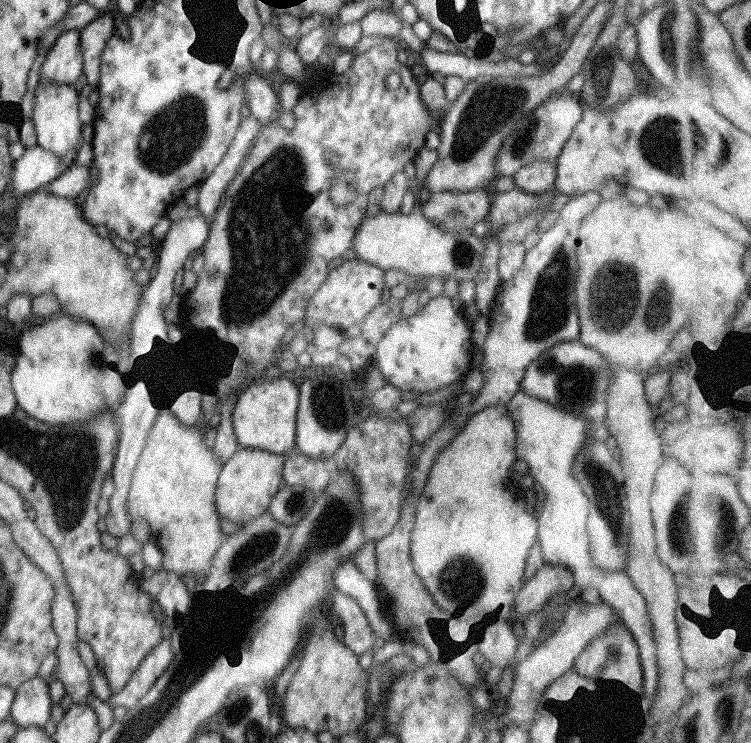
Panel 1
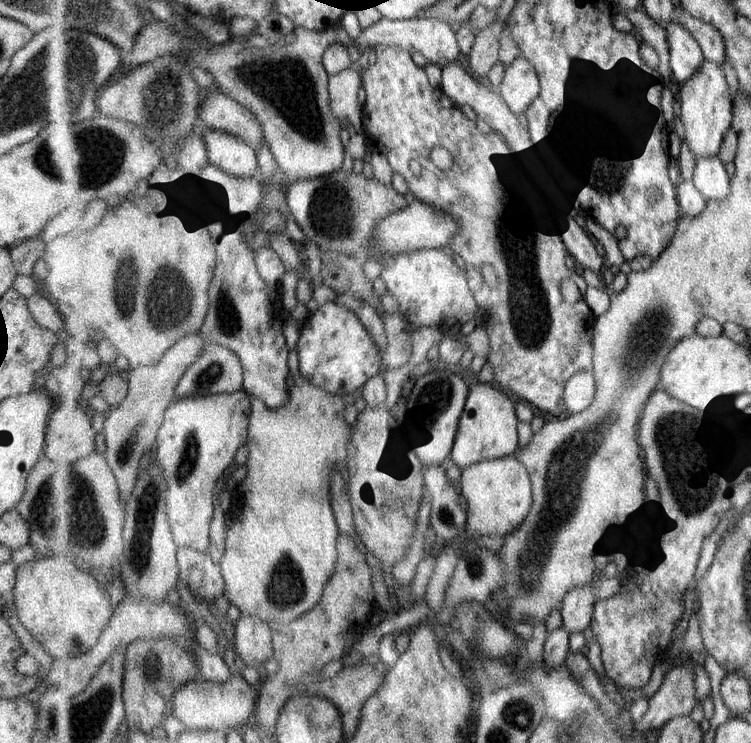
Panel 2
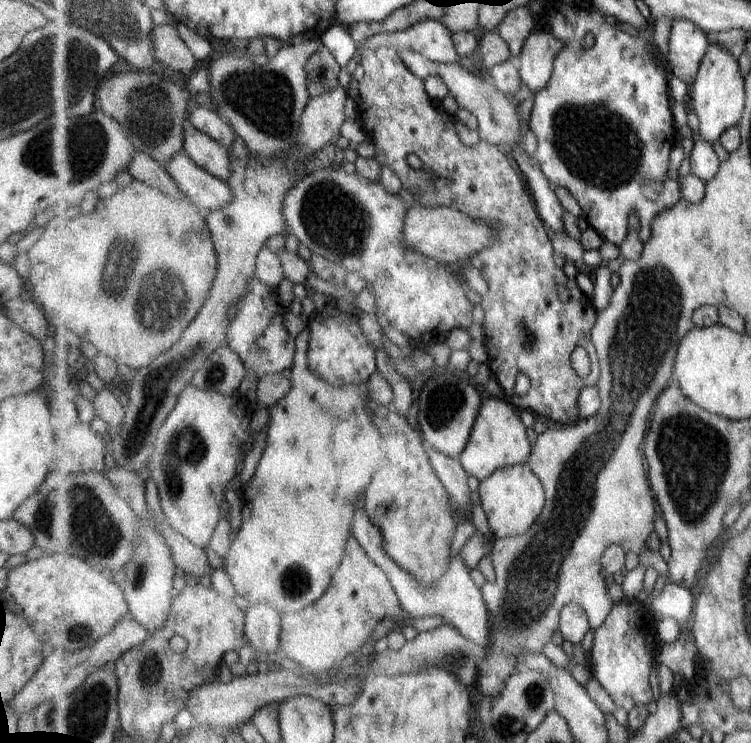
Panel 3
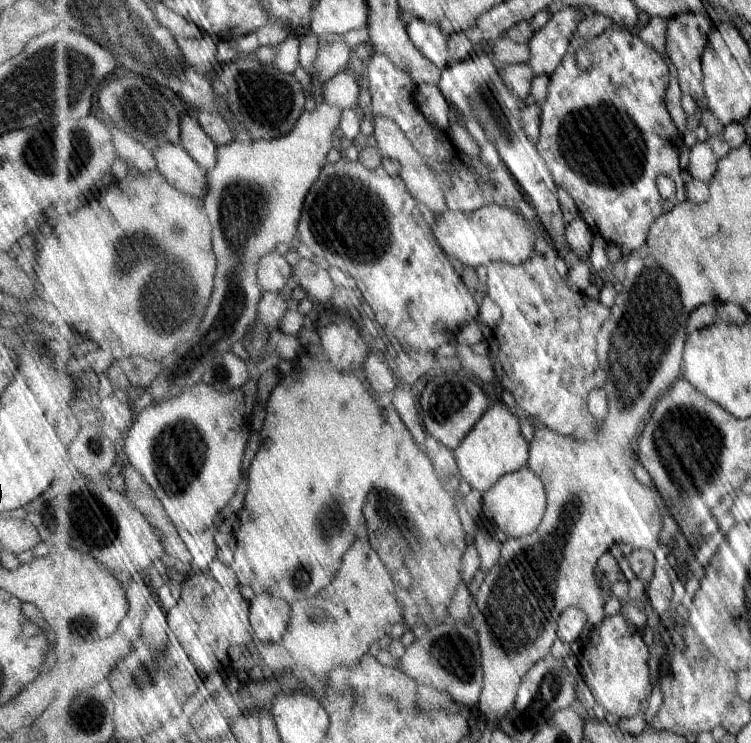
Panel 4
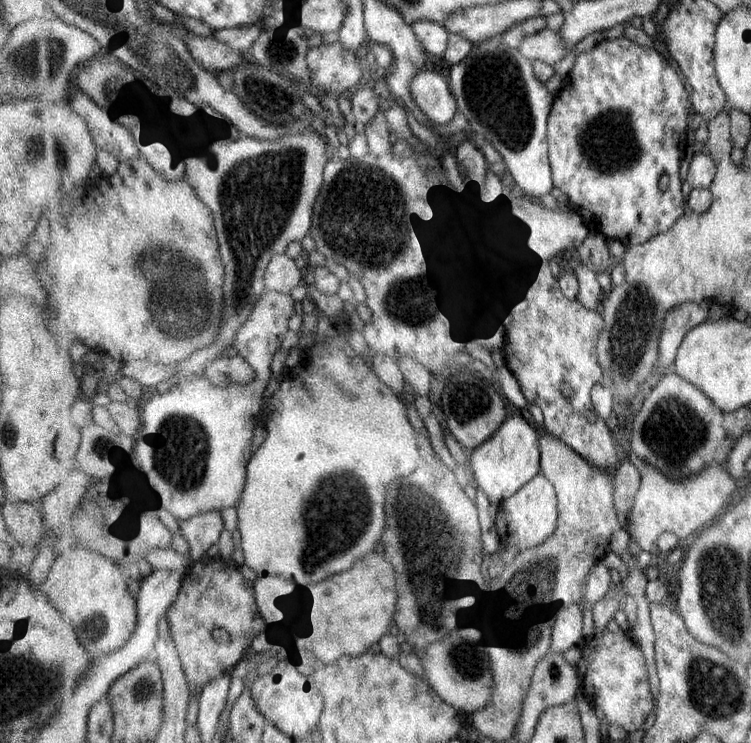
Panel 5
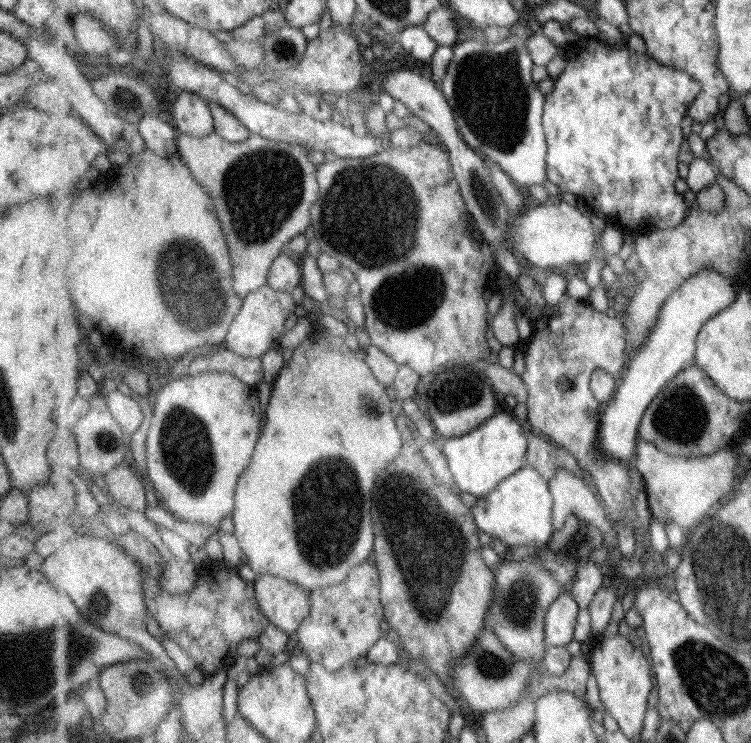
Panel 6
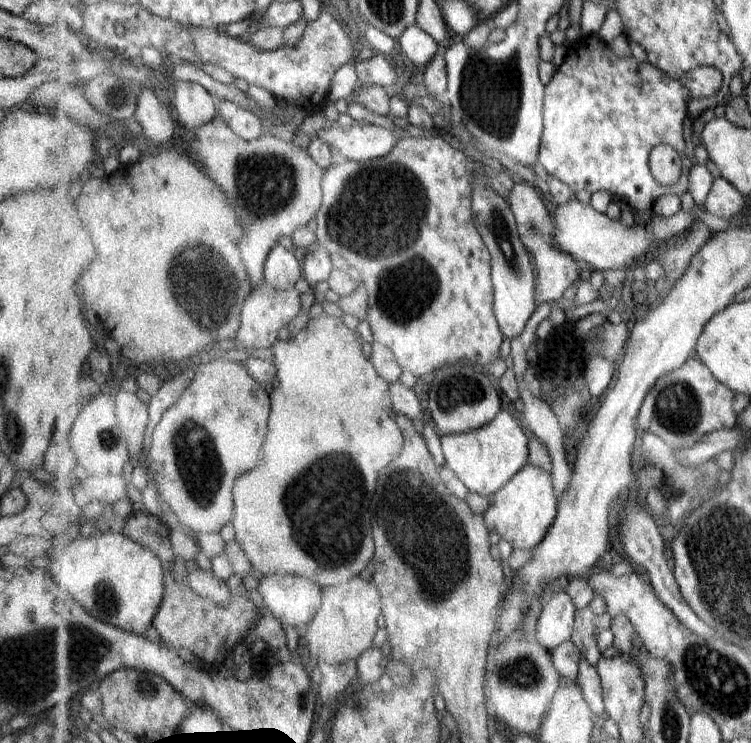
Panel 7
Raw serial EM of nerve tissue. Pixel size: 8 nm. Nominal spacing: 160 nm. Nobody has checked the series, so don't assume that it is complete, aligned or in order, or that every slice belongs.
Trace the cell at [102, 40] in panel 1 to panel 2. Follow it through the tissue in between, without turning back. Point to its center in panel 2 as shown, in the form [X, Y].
[652, 33]

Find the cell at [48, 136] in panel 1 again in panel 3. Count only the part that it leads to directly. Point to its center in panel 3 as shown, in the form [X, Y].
[719, 97]

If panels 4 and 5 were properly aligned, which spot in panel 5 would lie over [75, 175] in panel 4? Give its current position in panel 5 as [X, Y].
[65, 178]

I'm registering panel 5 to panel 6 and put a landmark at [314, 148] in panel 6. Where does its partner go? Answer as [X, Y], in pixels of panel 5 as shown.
[318, 147]

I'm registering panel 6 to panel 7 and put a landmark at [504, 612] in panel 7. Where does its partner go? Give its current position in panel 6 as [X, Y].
[504, 612]

